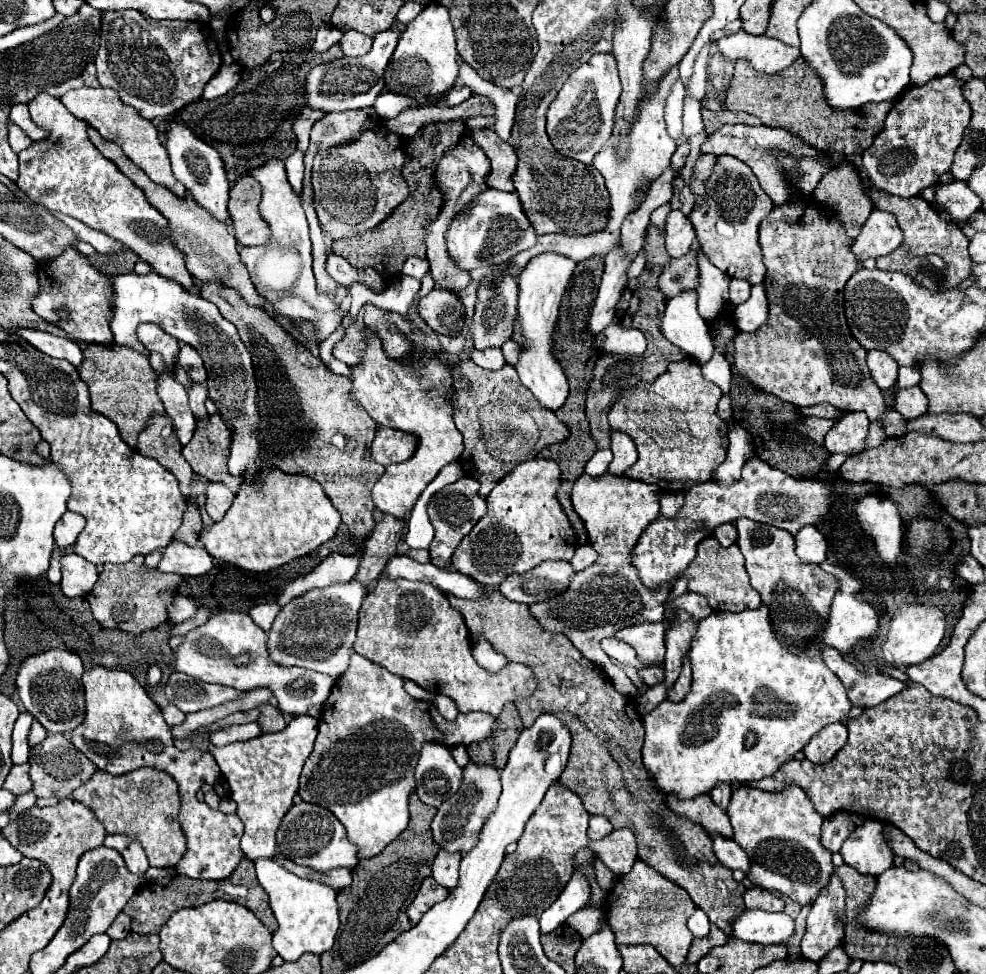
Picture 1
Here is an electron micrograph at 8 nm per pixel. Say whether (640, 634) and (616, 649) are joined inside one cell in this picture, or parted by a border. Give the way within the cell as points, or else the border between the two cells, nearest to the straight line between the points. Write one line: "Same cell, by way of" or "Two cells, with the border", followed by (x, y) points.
Two cells, with the border (614, 636), (616, 638), (619, 638), (620, 640), (625, 641), (626, 644), (631, 645), (631, 647), (636, 651), (638, 660), (642, 661), (644, 666)

